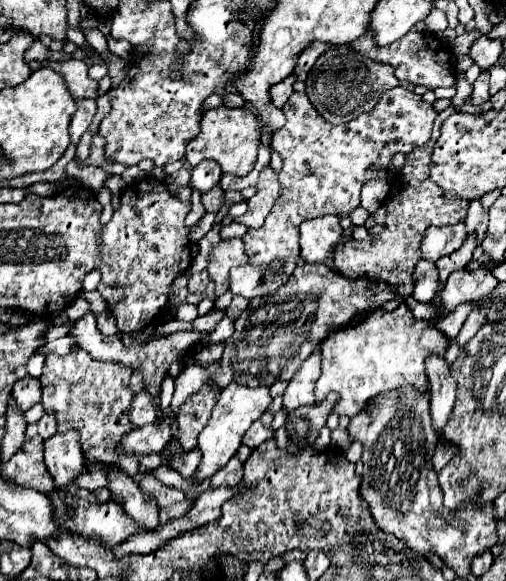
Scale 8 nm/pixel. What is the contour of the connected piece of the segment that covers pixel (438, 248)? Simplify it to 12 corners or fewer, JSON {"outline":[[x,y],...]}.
{"outline":[[465,223],[428,227],[420,249],[438,261],[460,249]]}

